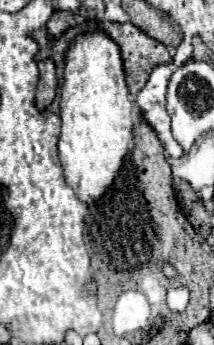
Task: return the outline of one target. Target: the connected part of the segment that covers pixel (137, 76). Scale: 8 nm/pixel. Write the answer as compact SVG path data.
M100 23L100 31L104 31L110 39L116 41L122 53L122 65L126 73L126 83L130 93L138 93L146 81L148 75L156 65L170 63L168 49L148 37L142 29L138 29L132 23Z

